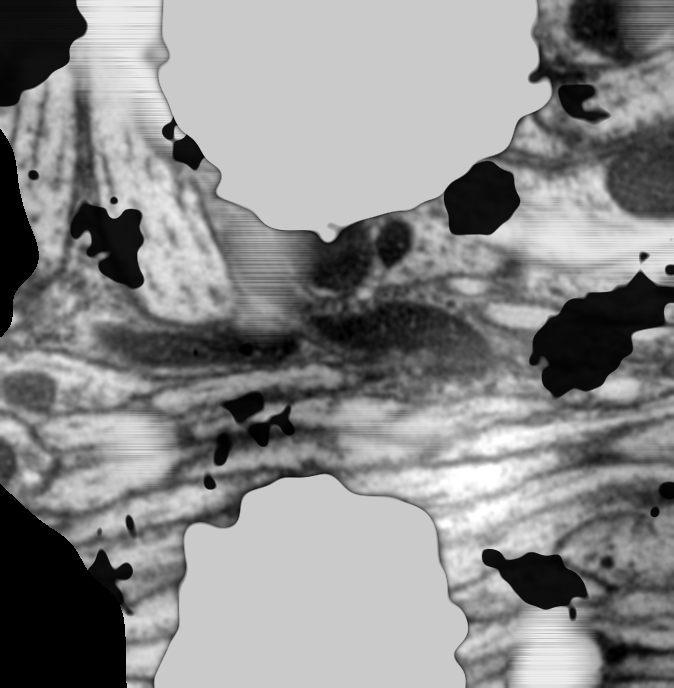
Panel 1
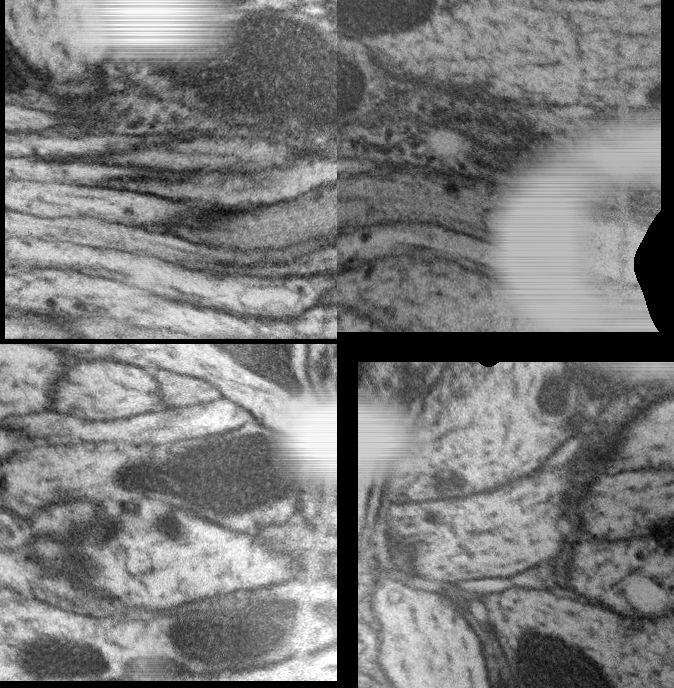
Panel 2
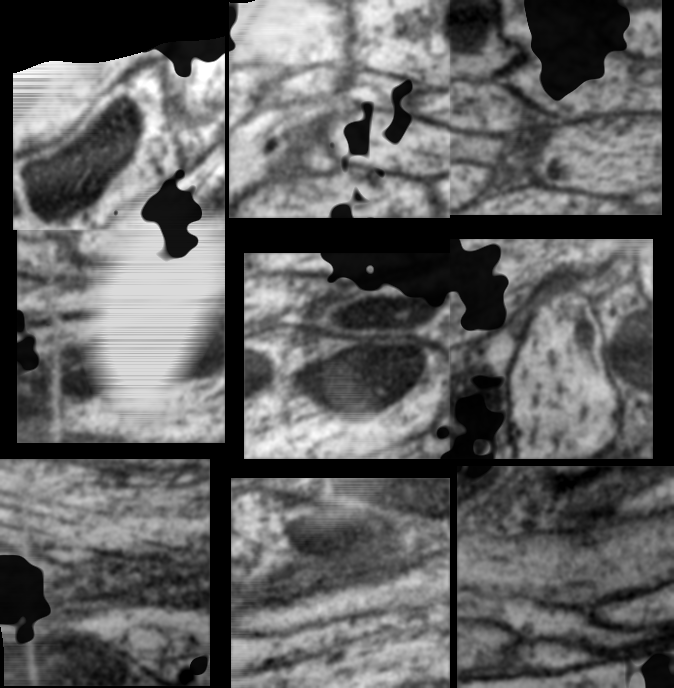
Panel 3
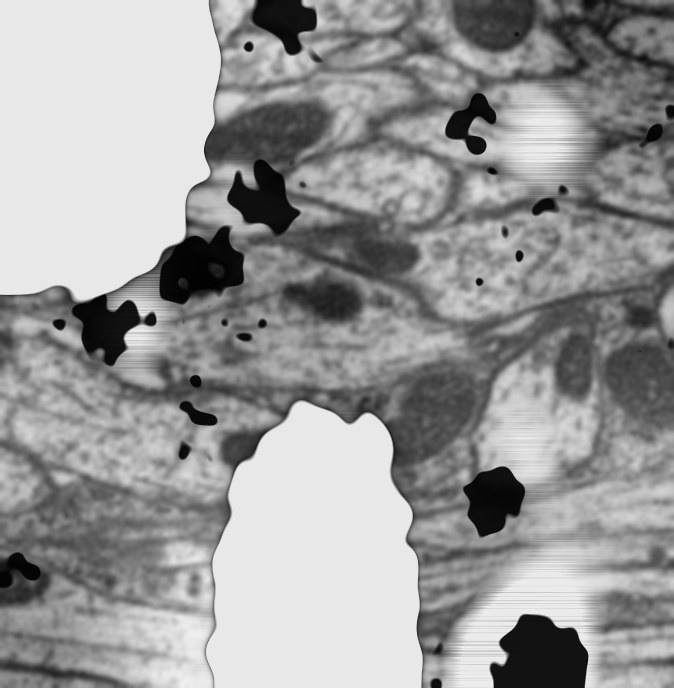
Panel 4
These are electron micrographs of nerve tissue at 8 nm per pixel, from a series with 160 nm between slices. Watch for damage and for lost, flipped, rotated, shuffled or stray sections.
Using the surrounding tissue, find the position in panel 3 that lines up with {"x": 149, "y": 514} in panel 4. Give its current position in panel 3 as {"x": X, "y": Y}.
{"x": 203, "y": 602}

